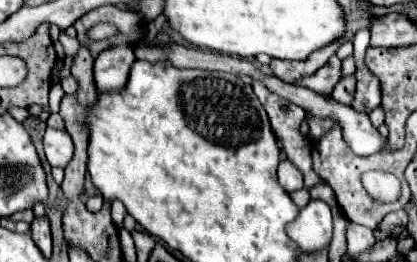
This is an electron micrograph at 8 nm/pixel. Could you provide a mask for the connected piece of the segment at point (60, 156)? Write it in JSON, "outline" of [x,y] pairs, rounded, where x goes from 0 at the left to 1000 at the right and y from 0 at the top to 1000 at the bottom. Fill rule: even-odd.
{"outline":[[[110,492],[106,508],[106,576],[110,576],[110,607],[125,637],[158,637],[173,607],[173,523],[163,515],[163,500],[144,500],[144,492]]]}

